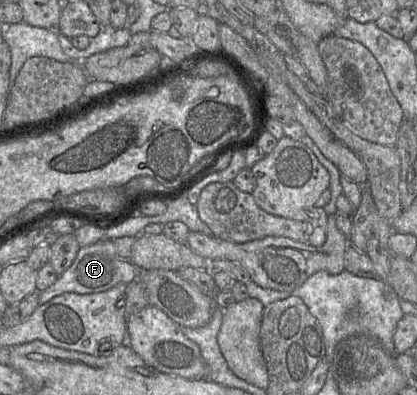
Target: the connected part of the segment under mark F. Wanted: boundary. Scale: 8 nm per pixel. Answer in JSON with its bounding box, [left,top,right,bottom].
[39,238,139,305]

